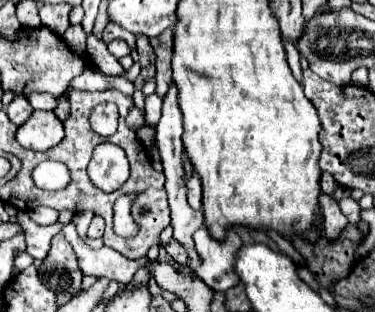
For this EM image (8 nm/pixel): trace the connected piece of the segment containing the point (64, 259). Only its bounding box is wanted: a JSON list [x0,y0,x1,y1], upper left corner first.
[38,234,82,296]

